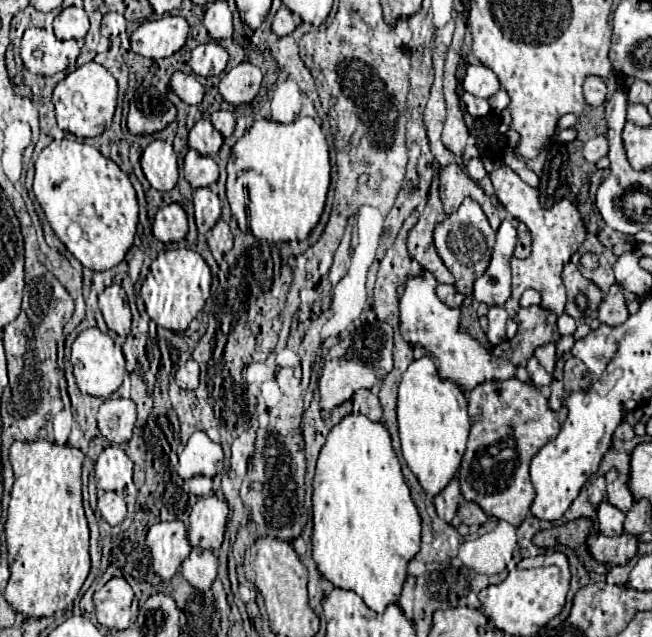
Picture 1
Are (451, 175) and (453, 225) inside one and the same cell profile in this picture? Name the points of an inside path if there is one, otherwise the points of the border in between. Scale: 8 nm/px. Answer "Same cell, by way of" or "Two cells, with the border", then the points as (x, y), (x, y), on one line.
Two cells, with the border (447, 215), (454, 214), (462, 205), (465, 197), (470, 197), (480, 204), (484, 214), (488, 217), (492, 230), (496, 231)

